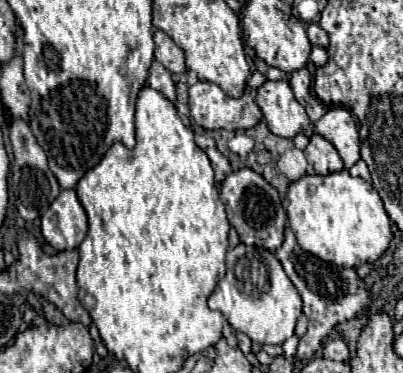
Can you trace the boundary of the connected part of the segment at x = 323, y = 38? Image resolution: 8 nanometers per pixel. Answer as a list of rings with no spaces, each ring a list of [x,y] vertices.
[[[311,23],[311,25],[307,27],[307,37],[309,37],[309,41],[311,41],[313,45],[321,45],[321,47],[327,47],[327,45],[329,45],[327,33],[325,33],[317,23]]]

